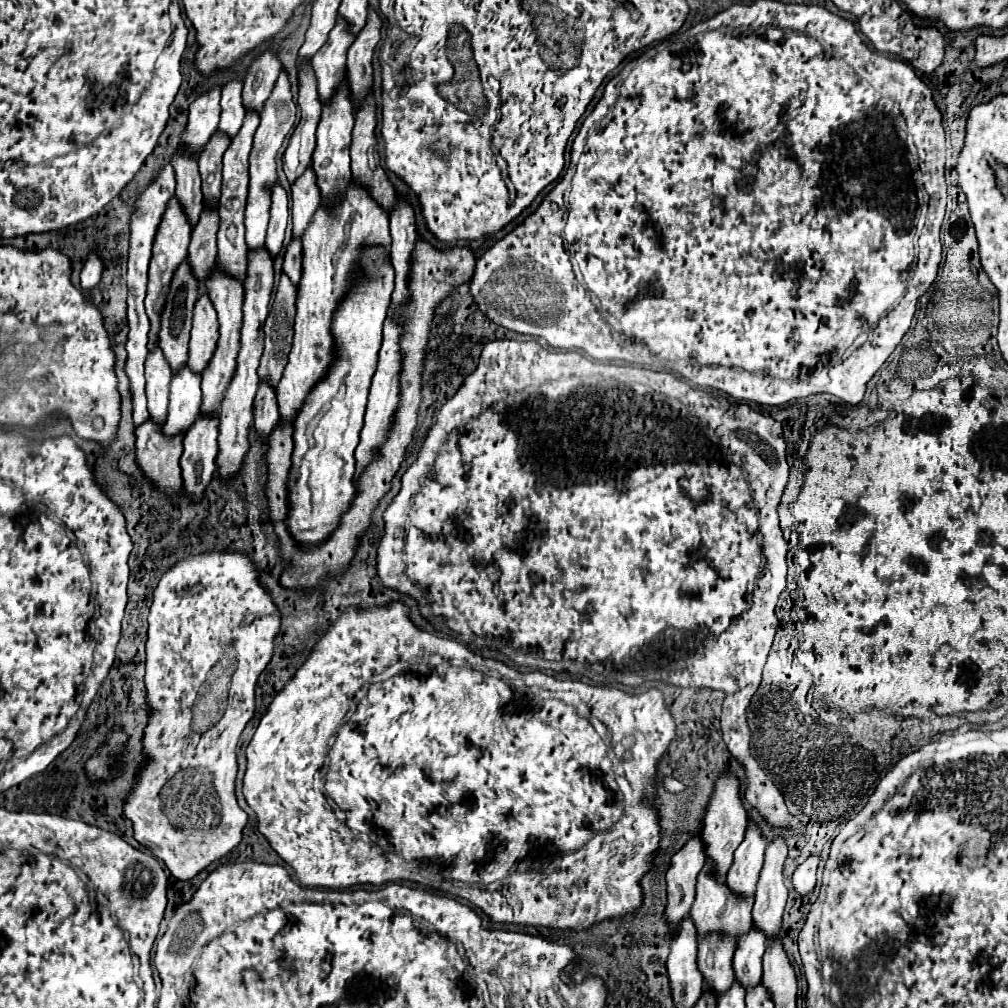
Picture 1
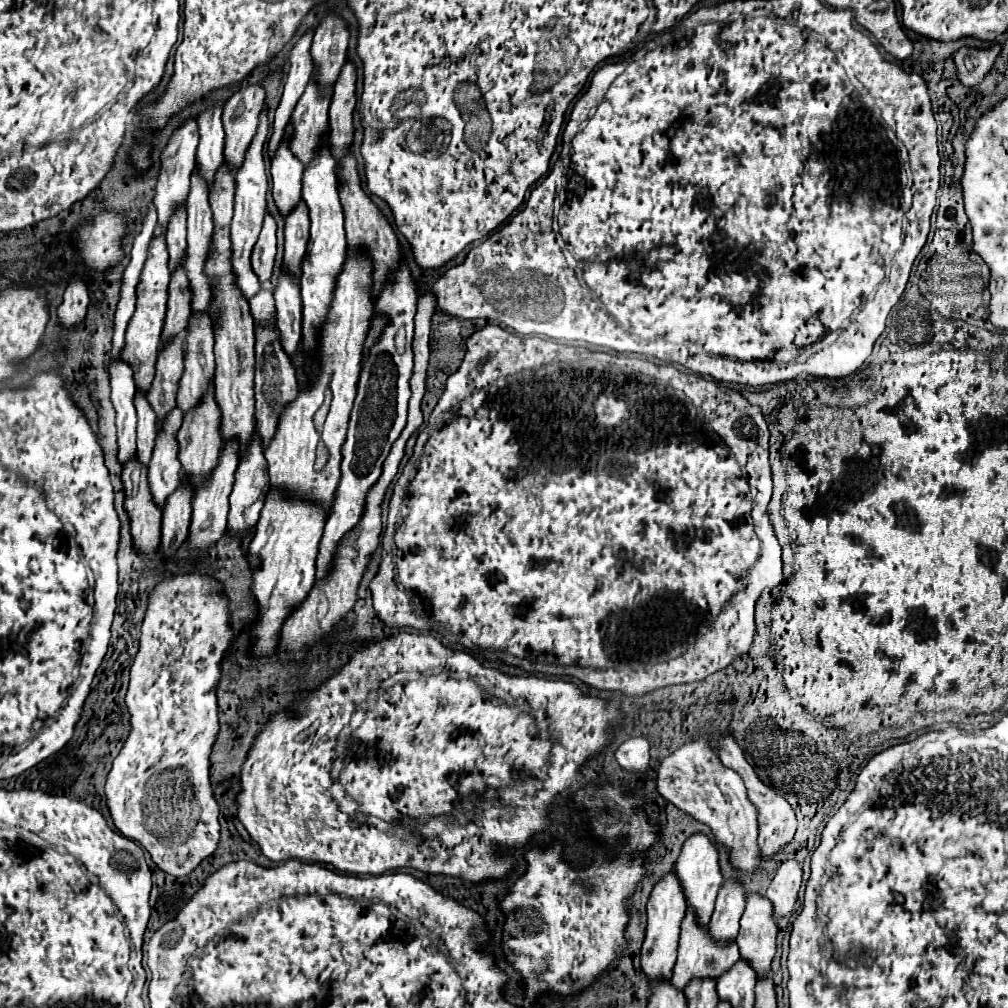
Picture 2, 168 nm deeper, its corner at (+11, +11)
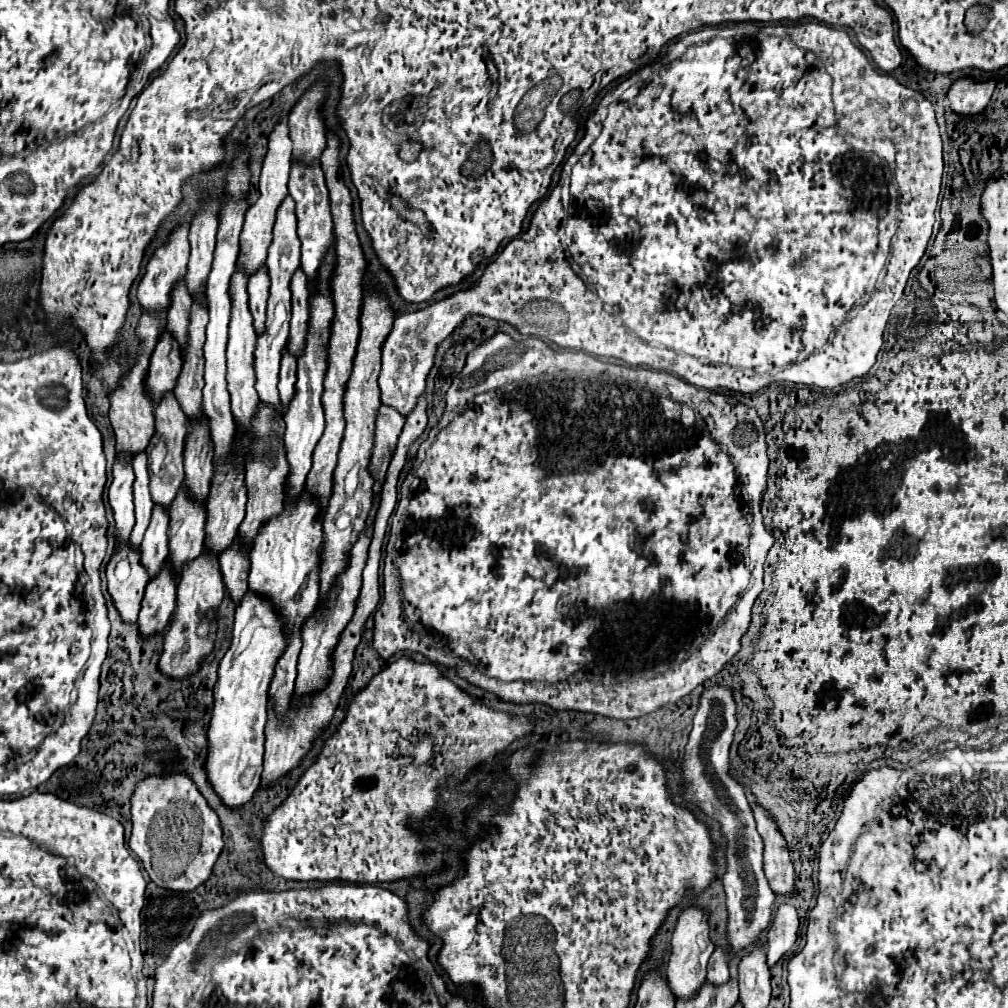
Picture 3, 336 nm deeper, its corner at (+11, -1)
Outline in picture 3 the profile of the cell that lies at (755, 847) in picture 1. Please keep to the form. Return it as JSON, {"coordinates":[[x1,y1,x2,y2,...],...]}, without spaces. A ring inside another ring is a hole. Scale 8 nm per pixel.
{"coordinates":[[716,948,714,954,710,956,710,962,708,962,706,982,712,986,720,986,720,984,726,984,728,980,730,980,730,976,728,976,726,952,724,952,724,948]]}

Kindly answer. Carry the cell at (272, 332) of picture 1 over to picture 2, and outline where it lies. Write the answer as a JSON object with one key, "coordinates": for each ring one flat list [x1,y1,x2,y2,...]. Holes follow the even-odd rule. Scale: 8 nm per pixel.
{"coordinates":[[256,324,254,334,256,334,256,366,254,366,256,422,260,426,260,436,266,448,268,438,272,438,272,430,276,428,276,416,280,416,280,406,284,406,284,402,292,398,292,386,296,386,296,378,292,378,292,362,288,362,288,354,282,348,278,328]]}

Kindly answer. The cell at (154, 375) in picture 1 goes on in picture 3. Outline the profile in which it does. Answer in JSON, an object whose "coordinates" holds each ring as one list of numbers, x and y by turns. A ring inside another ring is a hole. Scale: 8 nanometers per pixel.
{"coordinates":[[138,454,134,458,134,506,136,506,136,526,130,534,130,550,138,550,142,544,142,536,150,524,152,514,152,498,148,494,148,466,146,466,146,454]]}

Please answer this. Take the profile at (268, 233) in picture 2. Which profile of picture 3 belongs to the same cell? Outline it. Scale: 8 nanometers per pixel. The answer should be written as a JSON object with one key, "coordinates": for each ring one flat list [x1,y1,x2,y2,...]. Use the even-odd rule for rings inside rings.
{"coordinates":[[266,266,256,274,256,278,248,280,248,306,250,314,254,318,254,330,256,334,264,334,264,322,266,322,266,300,268,300,268,274]]}

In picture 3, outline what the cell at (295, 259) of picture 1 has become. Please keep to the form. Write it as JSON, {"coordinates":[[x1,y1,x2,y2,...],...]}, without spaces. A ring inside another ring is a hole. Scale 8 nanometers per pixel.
{"coordinates":[[284,350,282,366,280,366,280,382,278,382,278,390,280,390,282,404,288,406,290,400,294,398,294,390,296,390,296,358,292,358,286,350]]}

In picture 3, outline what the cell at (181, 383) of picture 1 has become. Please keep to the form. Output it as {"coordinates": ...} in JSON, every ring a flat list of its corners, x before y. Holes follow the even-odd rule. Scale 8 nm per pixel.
{"coordinates":[[154,506,152,522,140,546,140,564,148,570,150,580,154,580,156,574,160,574,164,560,168,556,168,522,170,522,170,516,164,514,160,506]]}

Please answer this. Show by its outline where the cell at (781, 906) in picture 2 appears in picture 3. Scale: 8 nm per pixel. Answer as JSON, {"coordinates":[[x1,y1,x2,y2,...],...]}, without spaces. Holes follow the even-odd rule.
{"coordinates":[[782,904,776,910,776,916,772,920,772,926,768,928,768,968,772,968,778,960,786,956,786,952,792,948,796,942,796,932,798,932,798,914,796,908,790,904]]}

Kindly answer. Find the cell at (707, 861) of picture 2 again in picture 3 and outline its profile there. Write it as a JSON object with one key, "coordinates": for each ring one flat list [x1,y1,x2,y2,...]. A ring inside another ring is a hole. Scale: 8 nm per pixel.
{"coordinates":[[686,908,678,918,672,938,672,956,666,966,668,986,676,1000,690,1000,698,994,700,986,706,982,706,964,712,952,714,944,708,938,708,914,700,908]]}

